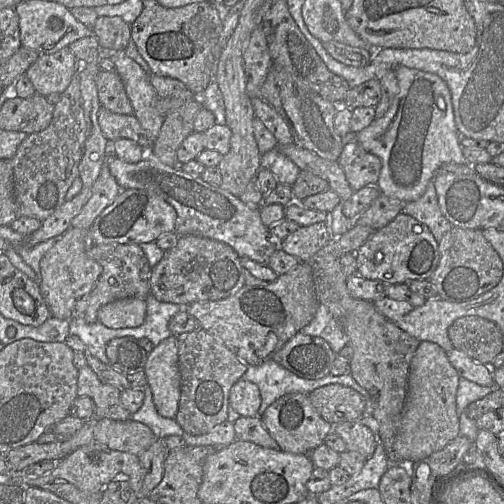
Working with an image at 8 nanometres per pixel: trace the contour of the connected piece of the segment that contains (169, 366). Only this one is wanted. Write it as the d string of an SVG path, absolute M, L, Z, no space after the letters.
M172 334L153 348L144 372L157 413L164 418L175 419L181 394L176 335Z

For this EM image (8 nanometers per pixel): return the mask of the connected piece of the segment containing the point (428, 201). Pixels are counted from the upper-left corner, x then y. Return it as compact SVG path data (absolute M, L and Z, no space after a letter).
M433 179L423 195L415 201L405 203L401 212L426 225L438 242L453 227L441 212Z

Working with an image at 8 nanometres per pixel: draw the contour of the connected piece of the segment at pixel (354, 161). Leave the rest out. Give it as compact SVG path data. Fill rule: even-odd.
M356 140L343 146L338 163L353 191L377 184L382 168L381 159L367 152Z

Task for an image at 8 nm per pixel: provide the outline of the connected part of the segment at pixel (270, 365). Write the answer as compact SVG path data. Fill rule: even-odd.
M271 359L260 365L248 366L242 379L253 382L260 390L261 405L258 412L260 418L273 402L285 395L293 393L308 395L313 390L329 384L341 384L360 393L366 401L366 413L372 414L372 399L350 373L340 376L327 375L321 379L310 380L295 375Z

